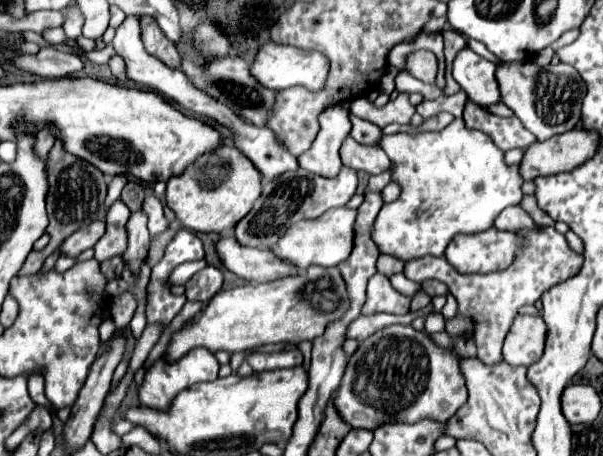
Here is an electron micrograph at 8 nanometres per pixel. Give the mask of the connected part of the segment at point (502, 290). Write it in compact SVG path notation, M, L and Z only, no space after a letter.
M553 226L543 228L539 232L525 232L525 238L527 248L505 272L491 272L485 276L461 276L443 256L441 258L423 256L409 260L405 264L405 276L413 282L421 284L425 280L435 278L447 284L449 292L457 298L459 304L457 318L447 320L447 332L449 334L465 332L465 336L473 336L479 360L487 366L503 362L501 344L517 316L517 310L525 304L535 304L535 300L539 300L545 290L559 284L561 280L567 280L569 276L575 276L583 264L583 256L573 252L565 236L559 234Z

